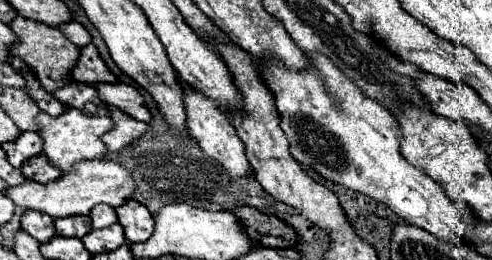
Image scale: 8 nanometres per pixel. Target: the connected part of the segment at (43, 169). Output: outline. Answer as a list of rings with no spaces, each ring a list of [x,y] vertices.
[[[36,155],[36,157],[30,157],[24,165],[22,165],[22,173],[26,179],[32,179],[32,181],[38,181],[38,183],[50,183],[54,181],[56,177],[62,175],[60,169],[54,169],[44,155]]]

